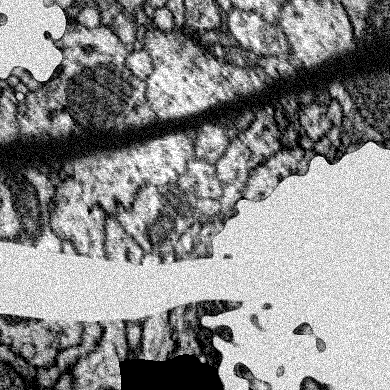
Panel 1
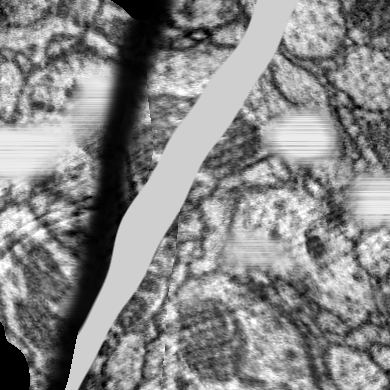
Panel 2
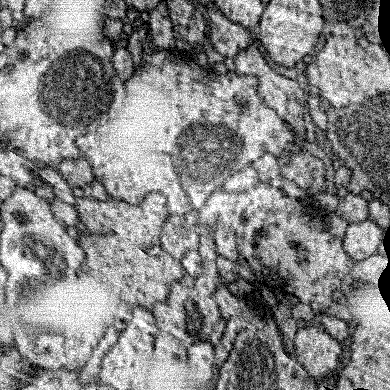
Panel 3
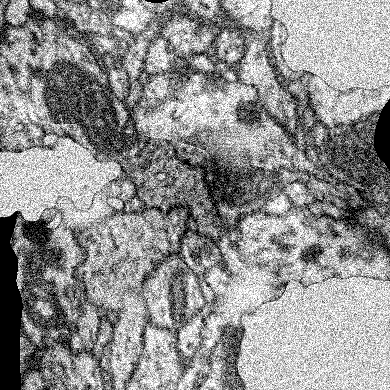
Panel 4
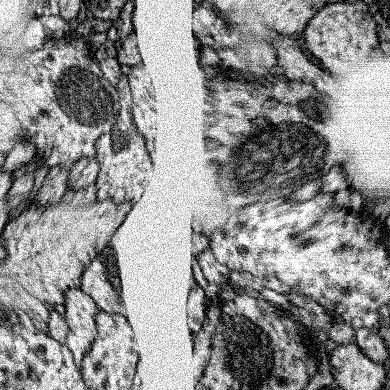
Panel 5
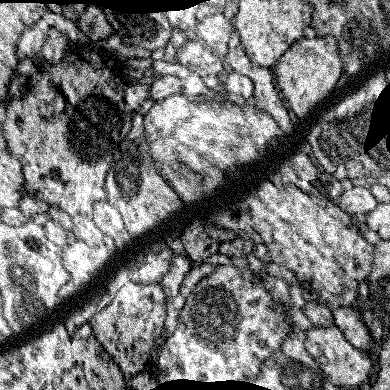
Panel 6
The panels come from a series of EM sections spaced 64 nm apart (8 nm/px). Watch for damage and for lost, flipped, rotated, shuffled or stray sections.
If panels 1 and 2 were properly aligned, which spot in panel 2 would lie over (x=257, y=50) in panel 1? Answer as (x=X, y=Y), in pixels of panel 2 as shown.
(x=213, y=27)

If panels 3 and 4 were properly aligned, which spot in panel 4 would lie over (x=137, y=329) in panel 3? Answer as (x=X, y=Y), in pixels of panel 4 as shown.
(x=129, y=323)

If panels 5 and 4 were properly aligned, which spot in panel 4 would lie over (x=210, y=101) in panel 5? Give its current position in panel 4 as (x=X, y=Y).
(x=171, y=107)

